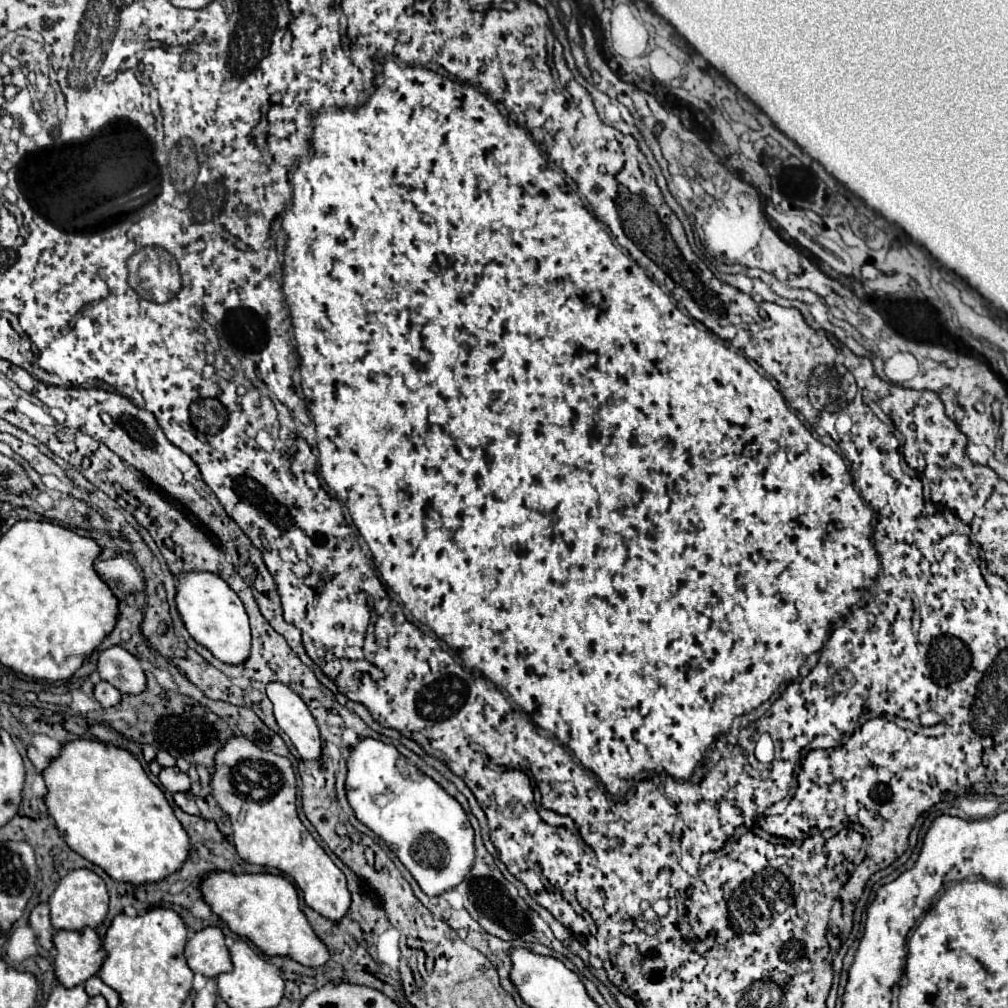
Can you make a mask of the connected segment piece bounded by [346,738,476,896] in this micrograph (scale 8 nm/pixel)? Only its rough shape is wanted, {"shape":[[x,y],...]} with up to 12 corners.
{"shape":[[392,744],[350,748],[356,818],[428,896],[474,864],[464,808]]}

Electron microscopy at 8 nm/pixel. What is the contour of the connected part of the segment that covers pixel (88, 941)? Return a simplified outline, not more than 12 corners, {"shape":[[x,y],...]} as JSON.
{"shape":[[60,930],[56,976],[74,988],[96,976],[108,956],[98,932]]}

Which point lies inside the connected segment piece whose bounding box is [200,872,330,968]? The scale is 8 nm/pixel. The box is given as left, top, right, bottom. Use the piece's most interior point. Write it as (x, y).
(264, 908)

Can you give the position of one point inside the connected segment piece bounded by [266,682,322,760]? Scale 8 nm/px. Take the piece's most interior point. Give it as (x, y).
(293, 716)

